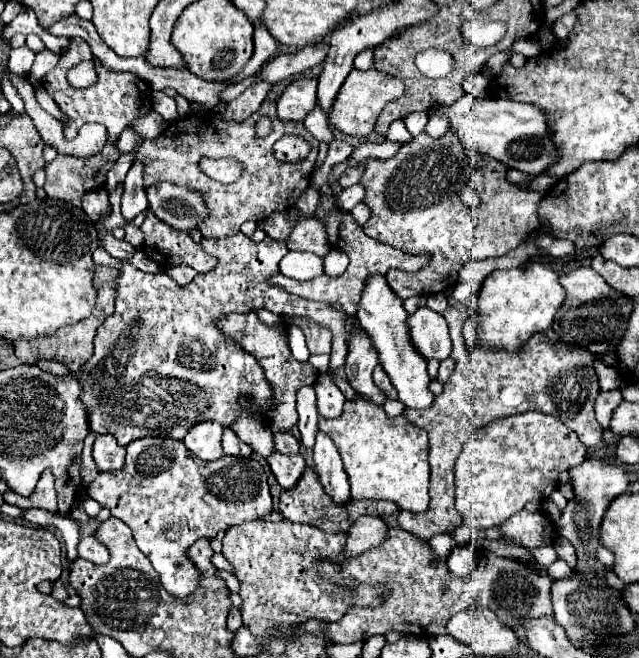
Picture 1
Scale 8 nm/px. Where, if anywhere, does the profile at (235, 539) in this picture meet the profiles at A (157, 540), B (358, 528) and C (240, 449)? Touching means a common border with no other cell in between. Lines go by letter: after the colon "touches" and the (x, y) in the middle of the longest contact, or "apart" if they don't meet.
A: touches (243, 522)
B: touches (344, 546)
C: apart

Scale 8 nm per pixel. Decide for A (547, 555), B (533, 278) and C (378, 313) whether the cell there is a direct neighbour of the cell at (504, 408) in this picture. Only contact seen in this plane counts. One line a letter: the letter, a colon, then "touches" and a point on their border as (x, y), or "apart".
A: apart
B: touches (506, 351)
C: touches (420, 408)

